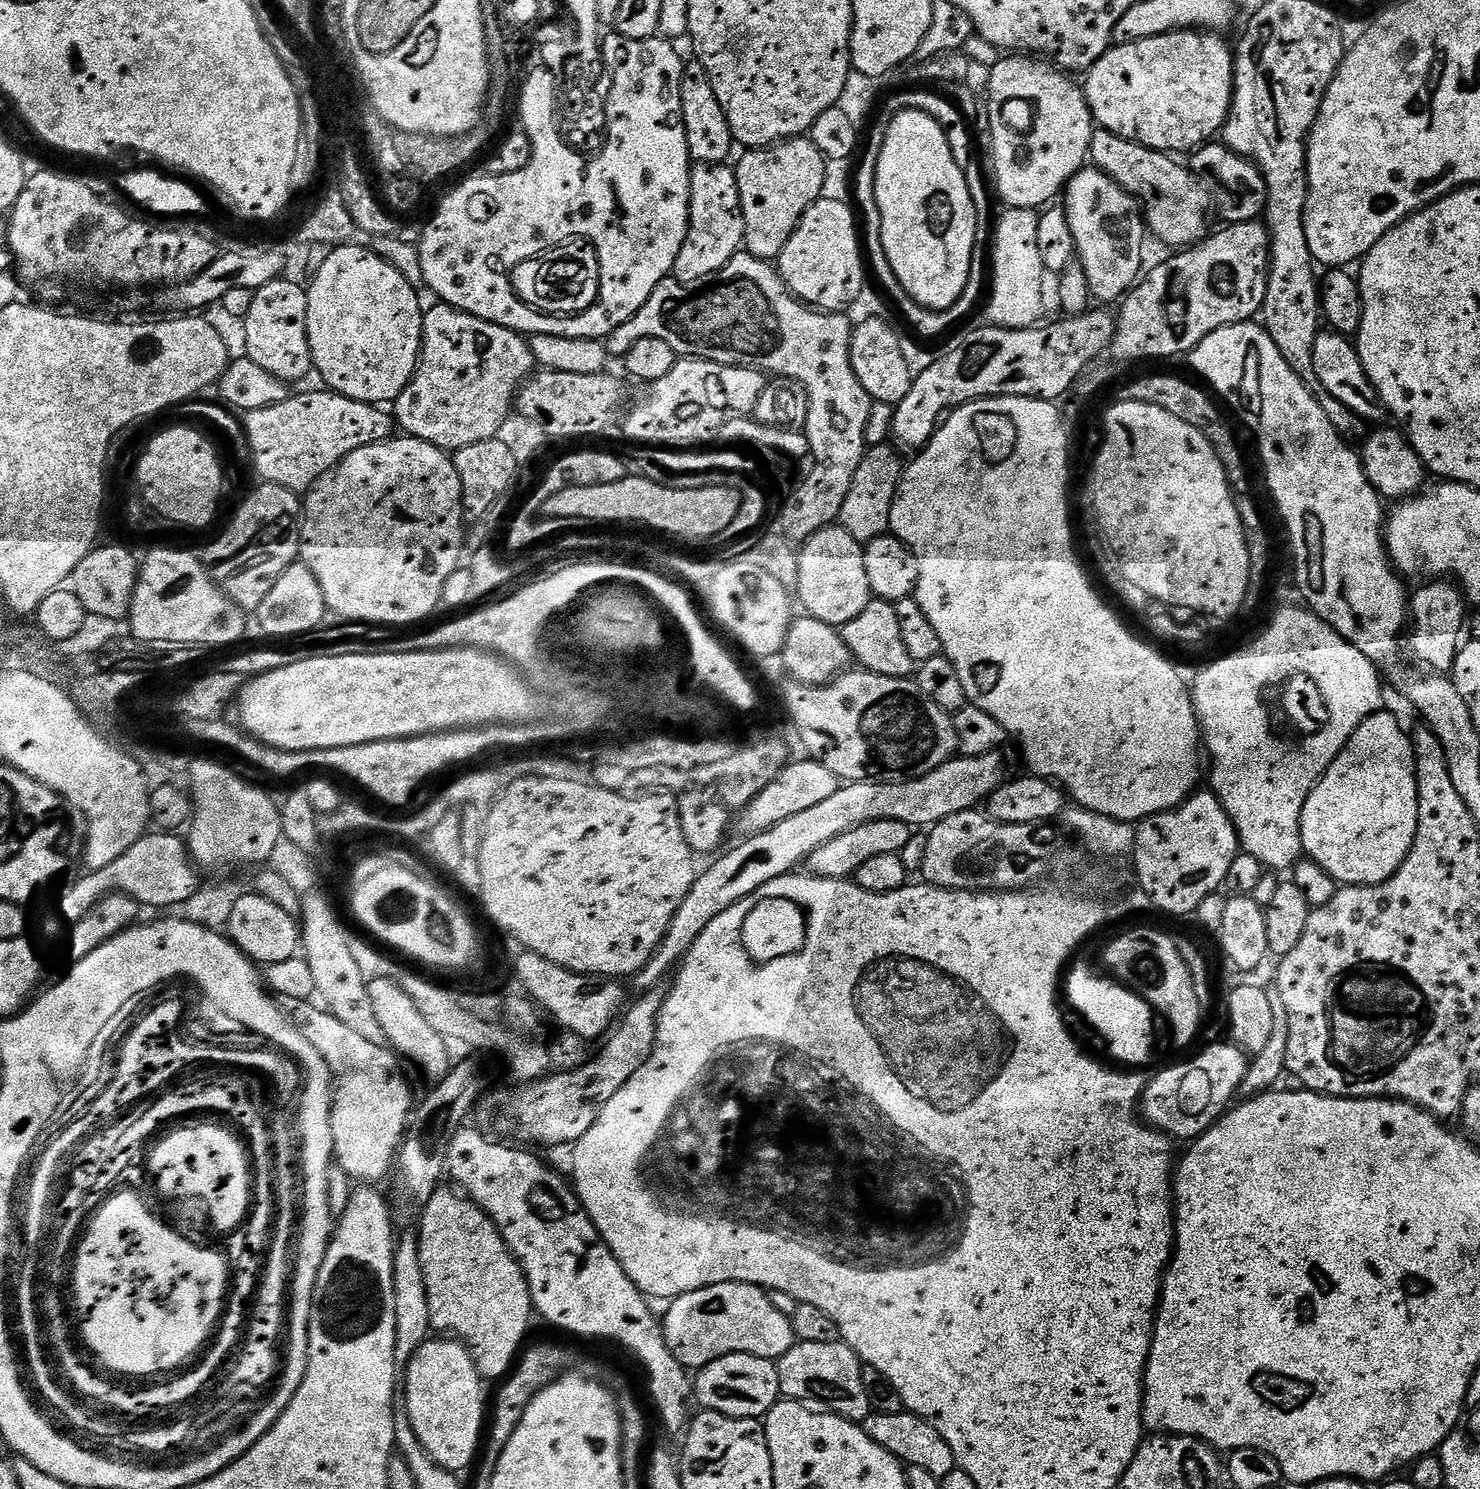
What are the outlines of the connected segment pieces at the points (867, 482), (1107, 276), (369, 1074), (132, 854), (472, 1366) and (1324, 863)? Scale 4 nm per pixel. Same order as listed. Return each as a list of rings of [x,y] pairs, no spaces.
[[[888,442],[871,445],[865,451],[863,460],[851,480],[850,490],[847,491],[842,504],[838,522],[861,544],[885,535],[891,529],[889,514],[904,469],[904,462],[901,462],[897,453],[899,454],[899,451]]]
[[[1085,166],[1069,180],[1068,187],[1062,196],[1062,207],[1070,222],[1070,234],[1074,234],[1078,263],[1086,274],[1086,282],[1090,282],[1092,300],[1098,302],[1098,300],[1117,299],[1116,301],[1119,301],[1127,296],[1142,275],[1140,263],[1144,260],[1146,225],[1141,205],[1136,197],[1114,183],[1099,168]]]
[[[281,996],[278,1003],[293,1026],[309,1040],[310,1046],[322,1054],[332,1075],[335,1163],[340,1164],[353,1181],[368,1186],[379,1185],[379,1180],[391,1168],[393,1171],[397,1163],[400,1145],[414,1113],[414,1099],[408,1089],[408,1080],[400,1069],[397,1053],[391,1047],[374,1046],[340,1022],[327,1007],[311,999]]]
[[[159,830],[149,831],[141,836],[138,842],[134,842],[134,846],[130,846],[130,850],[126,850],[126,854],[122,854],[122,858],[118,858],[110,866],[94,868],[85,873],[85,876],[78,877],[57,898],[56,916],[50,917],[45,922],[46,931],[56,932],[60,924],[65,926],[77,924],[111,892],[126,894],[137,900],[145,909],[175,909],[202,888],[199,876],[201,873],[192,859],[192,853],[188,851],[185,837]]]
[[[429,1338],[403,1369],[402,1406],[410,1414],[410,1426],[432,1461],[450,1472],[463,1473],[463,1468],[471,1469],[477,1459],[478,1449],[482,1444],[482,1433],[486,1428],[484,1387],[485,1381],[476,1368],[476,1363],[472,1361],[472,1355],[455,1338]]]
[[[1381,710],[1370,718],[1366,718],[1366,722],[1362,722],[1362,726],[1358,726],[1358,730],[1354,730],[1350,742],[1346,742],[1346,746],[1340,751],[1338,758],[1334,758],[1334,762],[1325,770],[1320,781],[1314,786],[1312,793],[1306,798],[1306,806],[1302,810],[1302,818],[1300,819],[1303,855],[1307,859],[1313,860],[1318,866],[1322,866],[1322,870],[1329,872],[1335,878],[1337,885],[1381,884],[1390,879],[1402,866],[1402,862],[1408,857],[1408,852],[1412,849],[1417,830],[1418,786],[1416,785],[1416,755],[1412,749],[1412,738],[1407,731],[1404,733],[1403,726],[1388,713],[1388,710]]]

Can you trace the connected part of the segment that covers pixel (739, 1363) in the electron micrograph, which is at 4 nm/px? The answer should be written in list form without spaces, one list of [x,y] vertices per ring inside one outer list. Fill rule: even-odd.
[[[726,1354],[695,1373],[694,1396],[697,1401],[700,1399],[701,1409],[743,1420],[760,1420],[781,1399],[778,1370],[773,1361],[754,1354]]]

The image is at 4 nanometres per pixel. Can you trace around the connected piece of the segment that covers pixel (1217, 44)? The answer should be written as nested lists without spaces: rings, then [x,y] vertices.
[[[1200,30],[1167,32],[1129,44],[1117,44],[1104,53],[1093,68],[1089,68],[1082,87],[1092,111],[1093,121],[1099,127],[1132,140],[1156,152],[1180,154],[1209,143],[1212,136],[1223,129],[1232,108],[1232,86],[1236,83],[1234,52],[1224,41],[1225,37]]]

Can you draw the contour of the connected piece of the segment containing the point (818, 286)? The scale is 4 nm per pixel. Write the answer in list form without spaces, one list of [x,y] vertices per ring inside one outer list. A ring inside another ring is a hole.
[[[819,199],[813,202],[811,206],[806,210],[806,214],[800,219],[800,225],[794,230],[794,234],[786,242],[786,246],[782,250],[782,254],[778,258],[778,271],[780,277],[784,279],[785,284],[788,285],[788,291],[798,300],[803,300],[805,304],[821,311],[821,312],[844,312],[848,310],[848,307],[859,298],[864,292],[864,264],[866,268],[866,256],[862,251],[862,236],[858,231],[858,224],[856,228],[856,216],[857,213],[852,213],[853,205],[851,203],[844,203],[842,201],[828,201]]]

